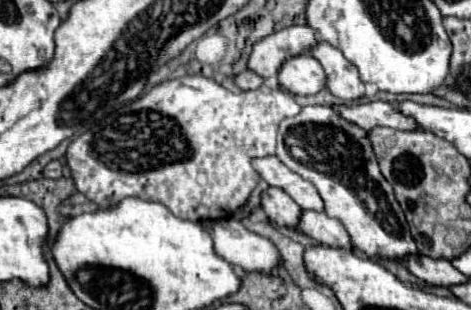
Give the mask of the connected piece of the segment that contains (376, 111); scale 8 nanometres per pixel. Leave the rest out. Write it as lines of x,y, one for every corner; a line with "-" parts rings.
373,100
363,104
331,104
331,108
351,124
357,124
363,130
375,126
389,126
395,130
415,130
415,122
393,108
389,102

